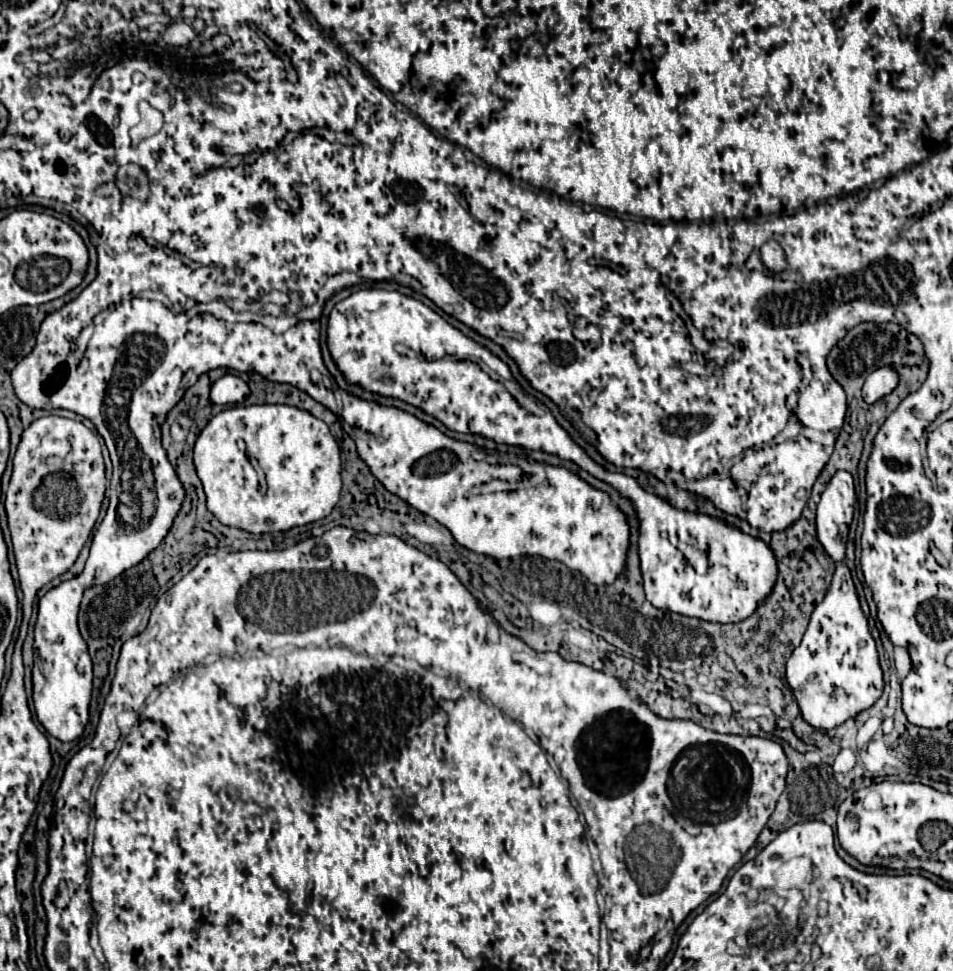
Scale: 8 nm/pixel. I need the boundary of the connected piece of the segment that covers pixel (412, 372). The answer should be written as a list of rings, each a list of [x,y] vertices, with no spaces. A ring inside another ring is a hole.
[[[359,290],[347,296],[345,300],[337,302],[331,316],[329,316],[329,328],[327,328],[327,346],[329,352],[339,366],[339,370],[345,374],[347,382],[359,384],[369,392],[377,392],[381,396],[393,396],[399,400],[405,400],[427,414],[441,420],[447,428],[455,432],[469,432],[469,434],[481,434],[485,438],[491,438],[499,444],[519,444],[519,410],[521,406],[517,400],[505,390],[505,386],[497,380],[493,380],[487,372],[479,368],[477,362],[471,358],[477,358],[485,362],[491,370],[495,370],[499,376],[511,376],[509,366],[499,360],[493,352],[489,352],[485,346],[477,344],[469,336],[465,336],[461,330],[445,322],[435,310],[425,306],[423,302],[405,296],[401,292],[391,290]],[[395,344],[407,344],[415,352],[423,354],[423,360],[409,358],[395,352]]]

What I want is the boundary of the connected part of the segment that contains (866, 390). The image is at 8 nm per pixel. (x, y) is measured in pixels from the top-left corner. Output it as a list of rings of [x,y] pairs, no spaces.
[[[879,368],[875,370],[863,386],[863,400],[867,404],[877,402],[879,398],[887,396],[893,390],[893,380],[897,380],[897,374],[891,368]]]

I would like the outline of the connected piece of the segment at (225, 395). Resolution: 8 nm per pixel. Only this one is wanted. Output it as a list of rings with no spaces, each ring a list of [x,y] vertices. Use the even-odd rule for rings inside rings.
[[[225,374],[215,380],[209,388],[209,398],[213,404],[241,404],[249,394],[247,382],[235,374]]]

